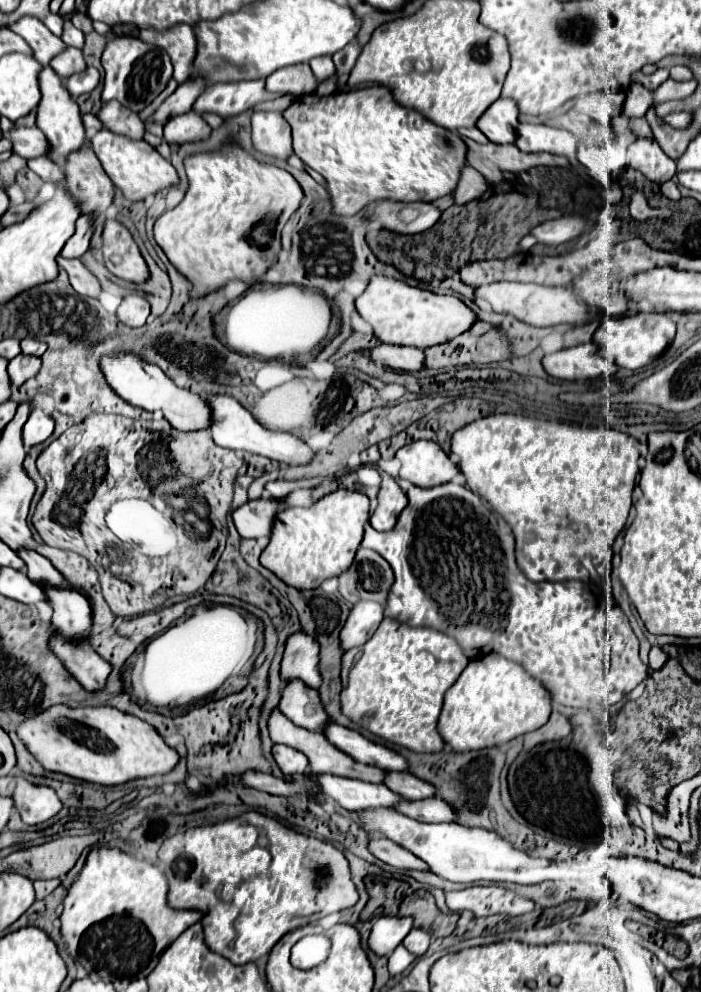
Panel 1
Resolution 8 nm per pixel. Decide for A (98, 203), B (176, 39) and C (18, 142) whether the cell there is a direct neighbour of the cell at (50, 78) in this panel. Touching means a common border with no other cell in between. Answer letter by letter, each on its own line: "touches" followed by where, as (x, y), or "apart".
A: touches (73, 153)
B: apart
C: touches (44, 136)

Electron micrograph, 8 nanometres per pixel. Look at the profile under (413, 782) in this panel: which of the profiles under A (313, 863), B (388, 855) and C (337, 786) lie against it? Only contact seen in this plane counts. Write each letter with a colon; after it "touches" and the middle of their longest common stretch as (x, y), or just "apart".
A: apart
B: apart
C: touches (395, 791)

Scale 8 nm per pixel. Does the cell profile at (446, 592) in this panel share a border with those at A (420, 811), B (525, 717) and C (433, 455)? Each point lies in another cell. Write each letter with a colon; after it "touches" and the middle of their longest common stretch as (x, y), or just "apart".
A: apart
B: touches (521, 665)
C: touches (429, 487)

